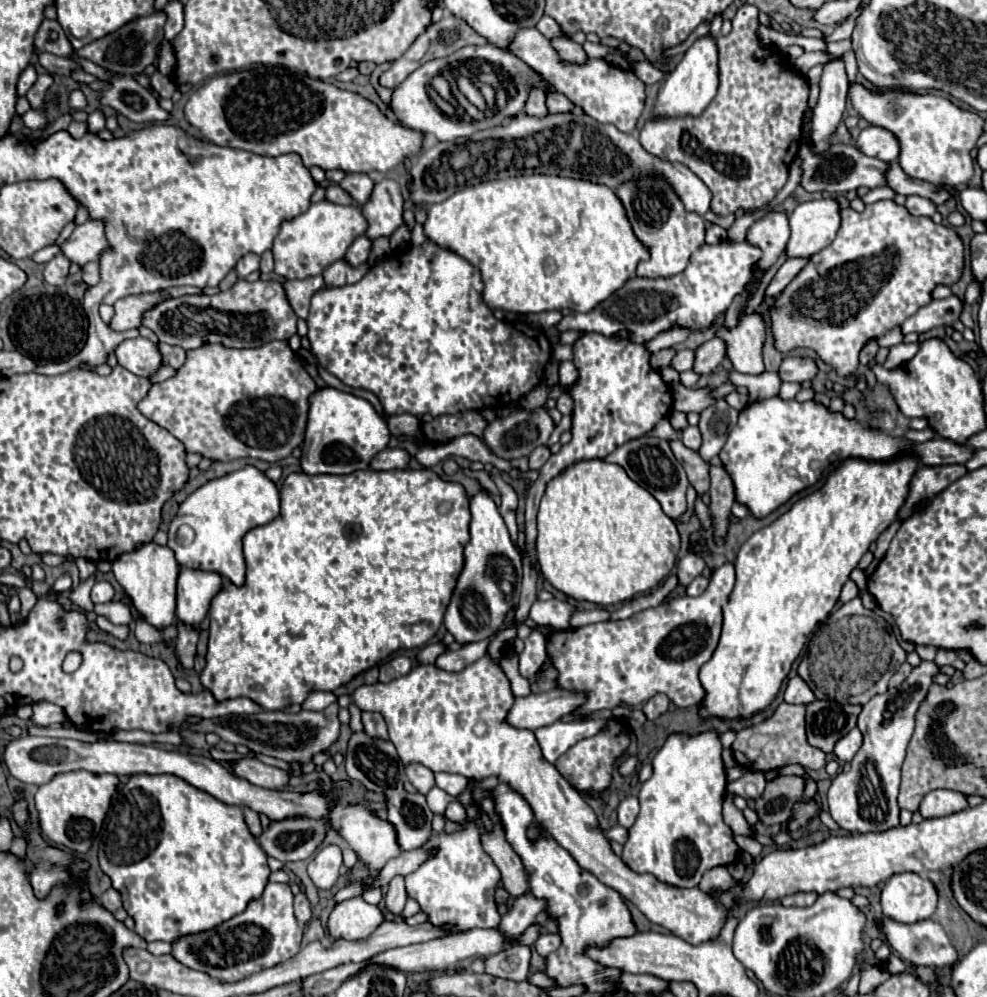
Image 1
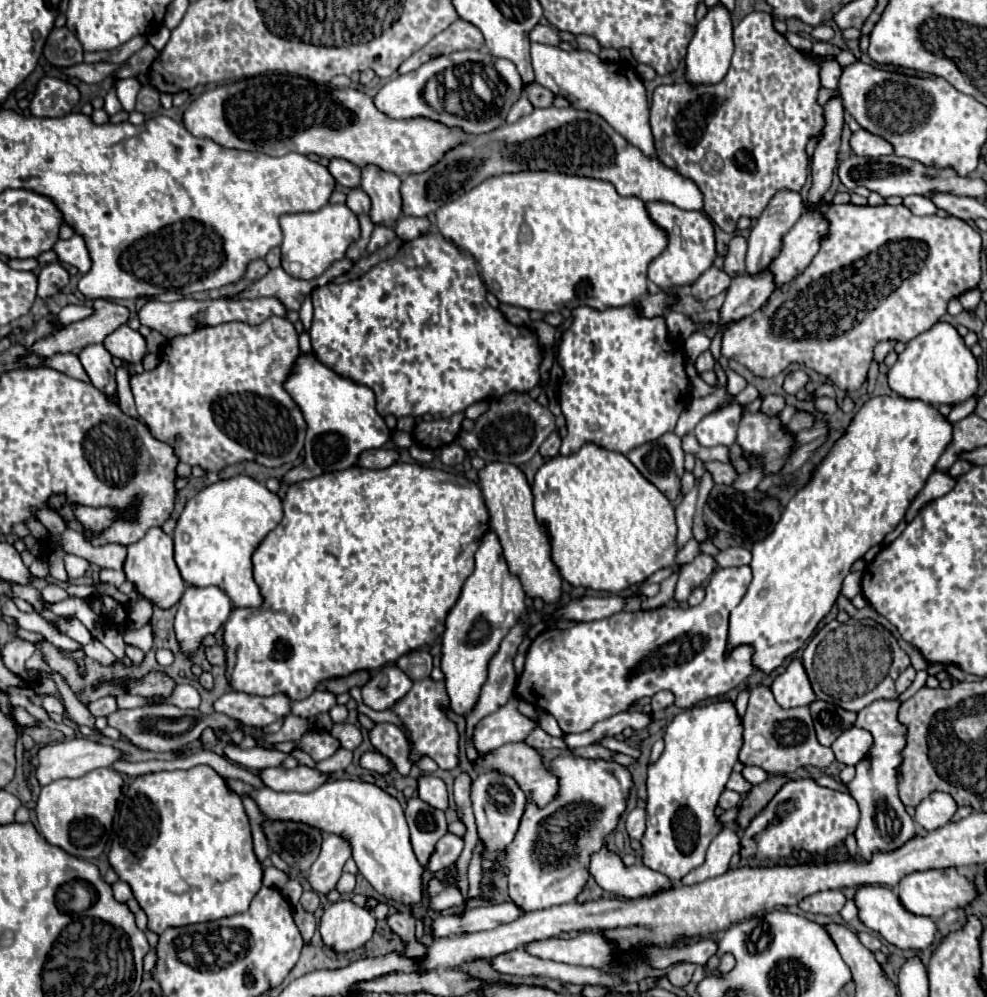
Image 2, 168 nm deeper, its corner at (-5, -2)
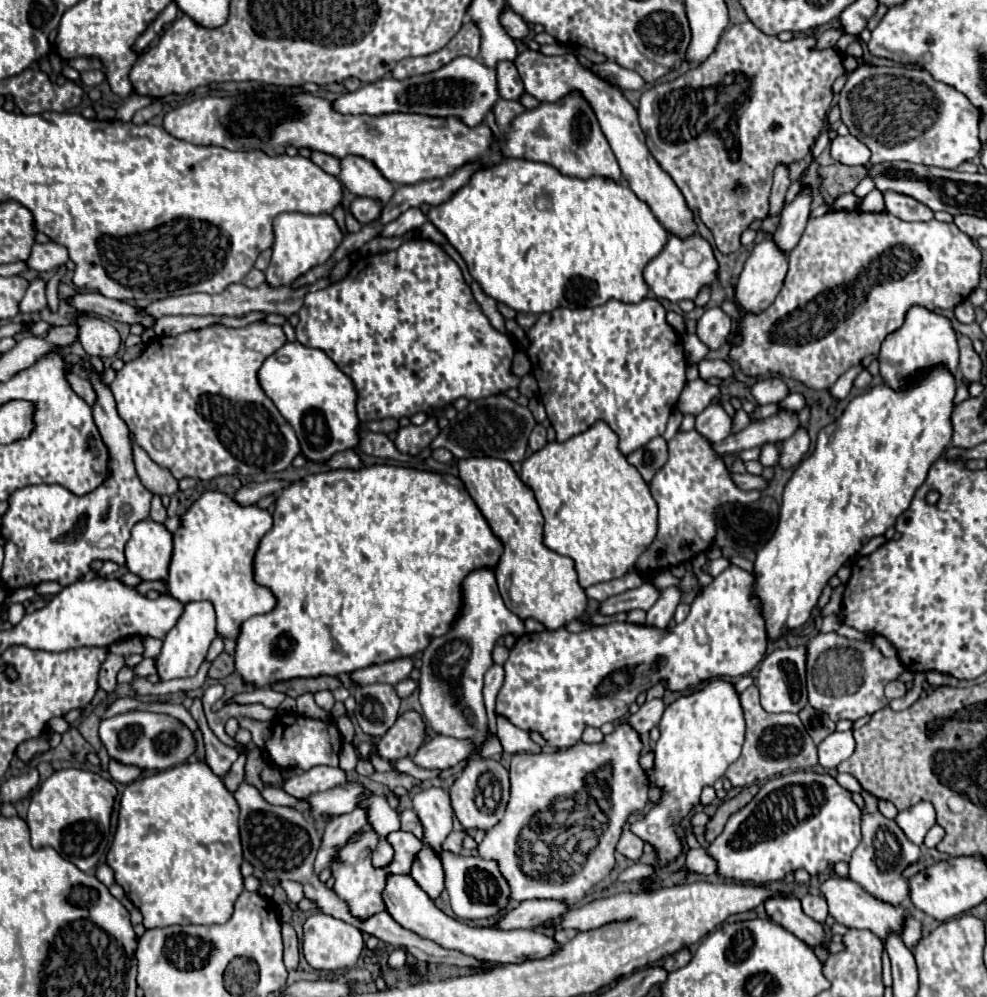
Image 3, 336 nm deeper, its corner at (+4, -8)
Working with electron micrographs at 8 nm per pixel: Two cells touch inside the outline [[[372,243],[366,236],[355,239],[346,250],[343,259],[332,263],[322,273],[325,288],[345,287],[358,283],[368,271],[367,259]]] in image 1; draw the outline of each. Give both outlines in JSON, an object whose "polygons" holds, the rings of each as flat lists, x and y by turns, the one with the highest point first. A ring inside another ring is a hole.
{"polygons":[[[366,236,355,239,354,243,351,243,351,247,346,250,343,260,352,267,360,267,362,264,367,264,372,243]],[[340,259,326,267,322,273,325,288,345,287,345,285,358,283,366,275,368,268,369,265,367,264,362,264,360,267,352,267,349,263]]]}

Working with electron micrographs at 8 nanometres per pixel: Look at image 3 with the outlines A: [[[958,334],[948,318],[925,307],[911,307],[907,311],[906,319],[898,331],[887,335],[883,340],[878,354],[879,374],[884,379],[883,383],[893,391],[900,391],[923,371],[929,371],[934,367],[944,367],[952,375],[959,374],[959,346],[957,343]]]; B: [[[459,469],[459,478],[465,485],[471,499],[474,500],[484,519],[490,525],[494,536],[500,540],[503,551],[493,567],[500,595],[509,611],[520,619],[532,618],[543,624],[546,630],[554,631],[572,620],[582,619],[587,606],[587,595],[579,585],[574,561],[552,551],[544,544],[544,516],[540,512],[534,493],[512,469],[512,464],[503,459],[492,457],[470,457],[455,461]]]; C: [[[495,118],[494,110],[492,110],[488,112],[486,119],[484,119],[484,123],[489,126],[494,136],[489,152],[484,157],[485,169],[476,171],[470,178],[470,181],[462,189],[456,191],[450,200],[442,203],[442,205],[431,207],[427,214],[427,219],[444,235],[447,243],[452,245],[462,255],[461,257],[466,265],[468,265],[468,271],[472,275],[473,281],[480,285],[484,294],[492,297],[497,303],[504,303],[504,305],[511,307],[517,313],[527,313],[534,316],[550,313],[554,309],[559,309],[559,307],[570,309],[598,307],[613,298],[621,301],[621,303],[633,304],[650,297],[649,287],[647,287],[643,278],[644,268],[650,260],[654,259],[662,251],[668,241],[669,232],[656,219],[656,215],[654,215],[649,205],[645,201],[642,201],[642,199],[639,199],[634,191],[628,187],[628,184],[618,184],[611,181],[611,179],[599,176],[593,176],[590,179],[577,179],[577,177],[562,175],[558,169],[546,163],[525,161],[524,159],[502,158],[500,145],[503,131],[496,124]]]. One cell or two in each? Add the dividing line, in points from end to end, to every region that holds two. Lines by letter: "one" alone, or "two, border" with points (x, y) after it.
A: one
B: one
C: one

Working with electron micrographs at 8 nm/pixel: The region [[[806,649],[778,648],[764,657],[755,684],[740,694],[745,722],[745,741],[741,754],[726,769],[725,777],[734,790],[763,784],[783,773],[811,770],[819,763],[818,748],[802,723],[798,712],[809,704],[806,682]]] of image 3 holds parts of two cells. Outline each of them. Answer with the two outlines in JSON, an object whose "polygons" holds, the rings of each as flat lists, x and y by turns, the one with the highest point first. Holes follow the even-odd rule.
{"polygons":[[[805,646,795,648,778,648,764,657,760,664,760,671,755,679,759,689,759,698,763,709,767,713,796,713,809,704,806,682,806,649]],[[756,684,740,694,739,700,743,709,745,722,745,741,741,754,726,769,725,777,730,780,734,790,740,790,754,784,763,784,770,778,775,778,783,773,811,770,819,763,818,748,800,716,796,713,767,713,763,709,759,698,759,689]]]}

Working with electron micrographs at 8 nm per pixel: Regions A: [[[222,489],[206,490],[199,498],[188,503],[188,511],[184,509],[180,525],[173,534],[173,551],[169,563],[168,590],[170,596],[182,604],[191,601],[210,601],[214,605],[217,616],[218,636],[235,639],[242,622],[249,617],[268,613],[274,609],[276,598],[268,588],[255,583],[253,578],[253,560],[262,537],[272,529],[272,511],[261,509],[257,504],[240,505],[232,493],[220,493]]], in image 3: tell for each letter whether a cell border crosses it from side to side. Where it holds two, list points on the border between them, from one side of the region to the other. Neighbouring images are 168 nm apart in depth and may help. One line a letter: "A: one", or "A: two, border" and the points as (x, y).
A: one

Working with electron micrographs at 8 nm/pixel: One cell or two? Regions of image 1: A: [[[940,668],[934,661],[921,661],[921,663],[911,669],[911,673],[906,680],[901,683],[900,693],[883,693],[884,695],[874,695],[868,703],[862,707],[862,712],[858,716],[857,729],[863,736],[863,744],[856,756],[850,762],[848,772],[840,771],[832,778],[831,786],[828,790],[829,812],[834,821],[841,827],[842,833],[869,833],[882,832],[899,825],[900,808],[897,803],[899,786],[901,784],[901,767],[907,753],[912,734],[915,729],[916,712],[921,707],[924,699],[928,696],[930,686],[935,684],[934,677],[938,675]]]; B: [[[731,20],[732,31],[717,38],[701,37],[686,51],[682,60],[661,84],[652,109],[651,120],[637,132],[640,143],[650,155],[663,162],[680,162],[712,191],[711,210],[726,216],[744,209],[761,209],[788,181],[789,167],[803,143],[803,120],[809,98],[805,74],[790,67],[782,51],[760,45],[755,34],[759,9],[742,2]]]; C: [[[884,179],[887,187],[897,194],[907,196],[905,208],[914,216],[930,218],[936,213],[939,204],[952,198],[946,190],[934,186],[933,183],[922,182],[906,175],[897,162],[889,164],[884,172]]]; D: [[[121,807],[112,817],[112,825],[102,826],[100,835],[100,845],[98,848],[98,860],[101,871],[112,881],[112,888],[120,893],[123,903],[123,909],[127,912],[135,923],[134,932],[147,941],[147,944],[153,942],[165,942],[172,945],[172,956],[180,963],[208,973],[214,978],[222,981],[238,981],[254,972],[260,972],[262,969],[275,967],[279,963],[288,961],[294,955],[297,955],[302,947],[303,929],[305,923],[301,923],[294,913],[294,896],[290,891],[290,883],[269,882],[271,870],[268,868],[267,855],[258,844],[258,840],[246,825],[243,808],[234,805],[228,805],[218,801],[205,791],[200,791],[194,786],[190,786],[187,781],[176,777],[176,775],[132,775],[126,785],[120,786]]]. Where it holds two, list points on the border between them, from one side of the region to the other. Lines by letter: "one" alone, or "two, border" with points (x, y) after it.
A: one
B: two, border (715, 38), (718, 83), (716, 94), (704, 110), (698, 116), (686, 115), (651, 120)
C: two, border (907, 196), (909, 194), (927, 196), (937, 205)
D: two, border (269, 882), (261, 896), (254, 899), (241, 913), (212, 929), (181, 936), (171, 944)

